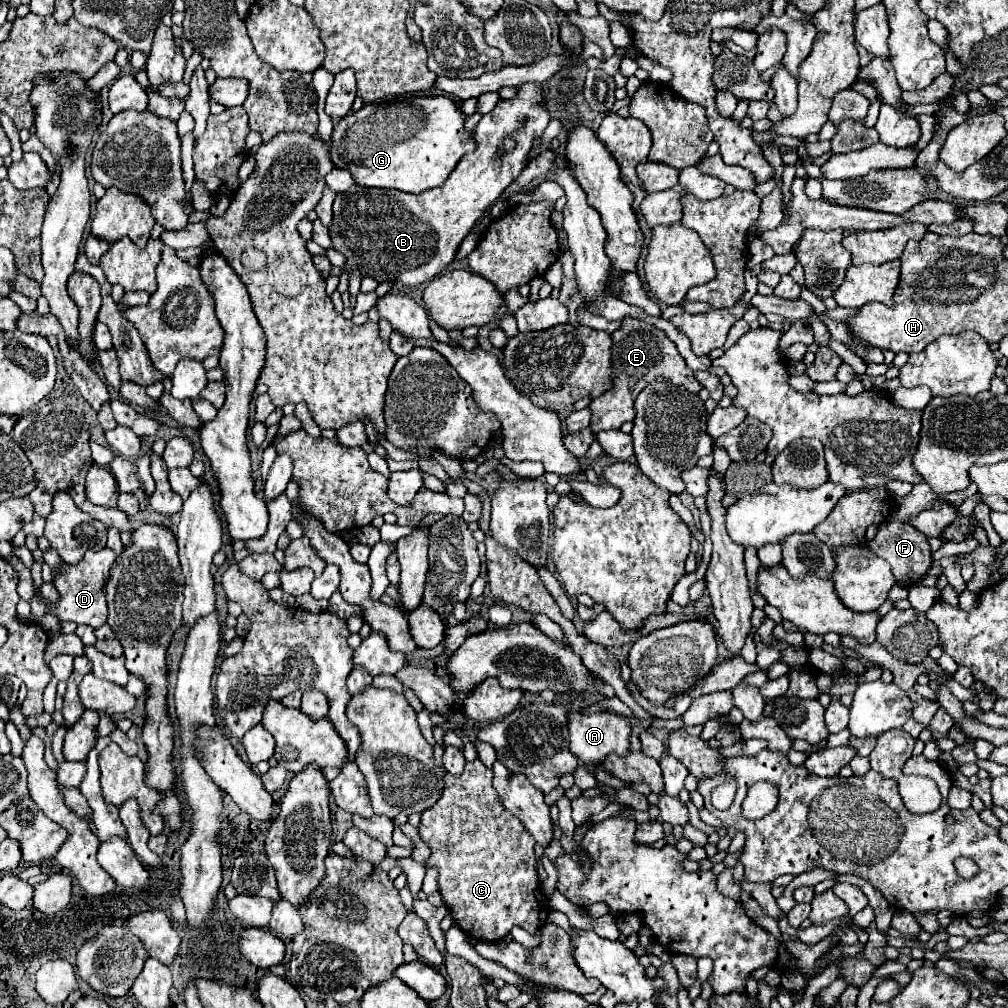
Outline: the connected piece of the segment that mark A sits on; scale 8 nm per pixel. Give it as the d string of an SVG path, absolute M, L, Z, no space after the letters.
M570 710L568 728L570 728L570 750L580 760L580 764L584 764L584 766L598 768L606 762L608 754L614 752L618 756L626 756L630 752L632 726L626 718L614 716L614 712L600 712L600 714L582 716L580 712Z

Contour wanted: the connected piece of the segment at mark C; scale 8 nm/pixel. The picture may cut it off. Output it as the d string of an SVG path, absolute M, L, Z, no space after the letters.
M480 760L466 762L466 768L460 776L452 776L446 772L442 798L432 808L422 812L422 820L418 826L420 838L432 850L430 858L426 860L426 868L438 870L438 886L444 904L456 920L456 926L478 942L498 942L506 938L514 926L536 934L544 926L550 912L548 898L540 892L534 840L532 836L528 836L520 820L504 810L500 798L496 796L496 790L492 788L492 778L492 770Z

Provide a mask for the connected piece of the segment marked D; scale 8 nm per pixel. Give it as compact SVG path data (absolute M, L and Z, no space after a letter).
M110 548L86 552L84 560L80 560L76 566L64 566L60 576L54 576L54 586L60 592L60 602L52 608L52 614L58 620L86 624L92 628L100 628L106 624L108 608L106 608L106 582L110 576L110 568L116 560L116 554Z

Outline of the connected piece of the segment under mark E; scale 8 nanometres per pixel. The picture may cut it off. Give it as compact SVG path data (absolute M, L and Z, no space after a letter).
M626 316L622 320L622 326L610 334L612 336L612 388L594 398L588 406L588 410L594 414L590 430L598 434L600 430L620 428L624 422L634 418L634 400L636 396L656 378L664 378L674 386L682 386L688 392L698 394L700 384L694 378L694 372L688 368L680 352L676 350L676 344L656 326L646 324L644 320Z

